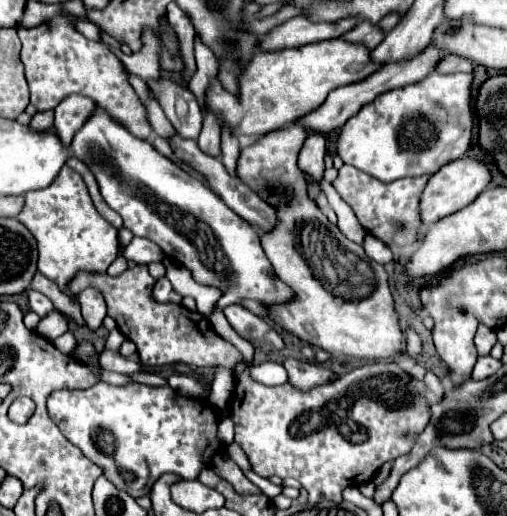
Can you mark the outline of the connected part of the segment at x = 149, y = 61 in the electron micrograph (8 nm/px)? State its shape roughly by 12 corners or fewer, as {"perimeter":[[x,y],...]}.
{"perimeter":[[143,28],[143,48],[123,54],[102,39],[125,68],[141,80],[161,74],[161,40],[153,28]]}

